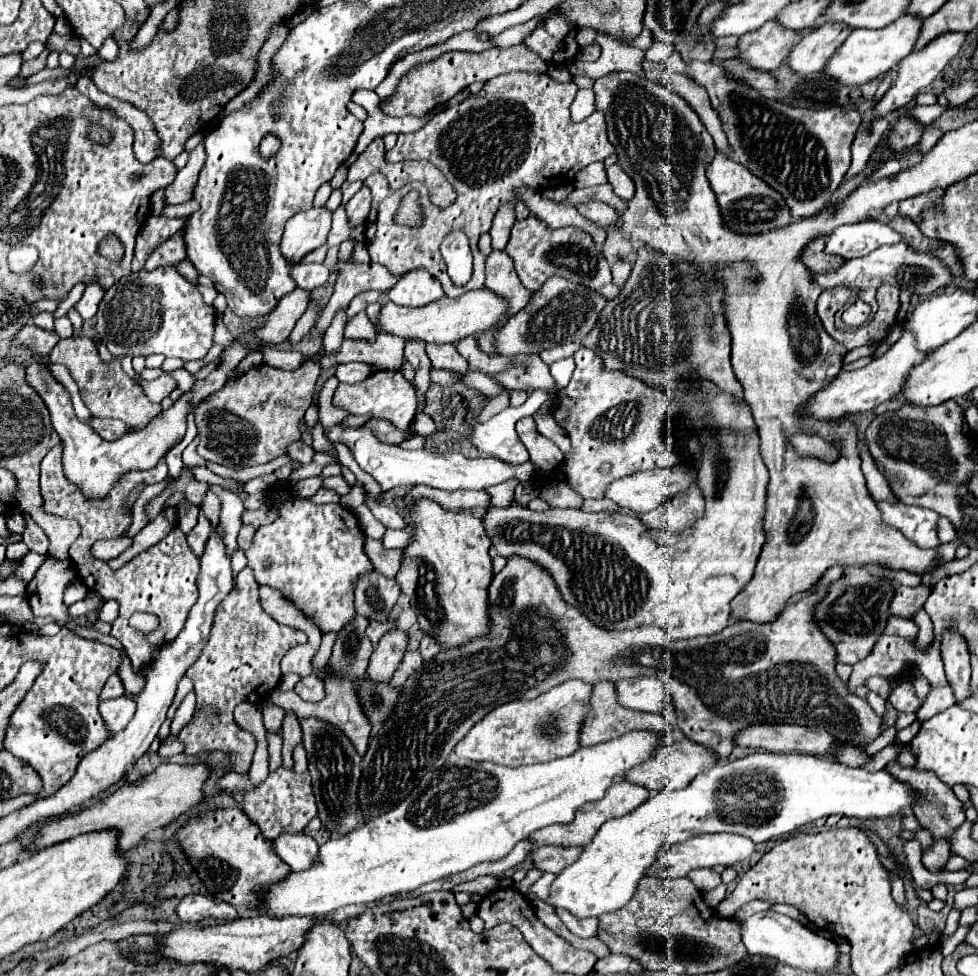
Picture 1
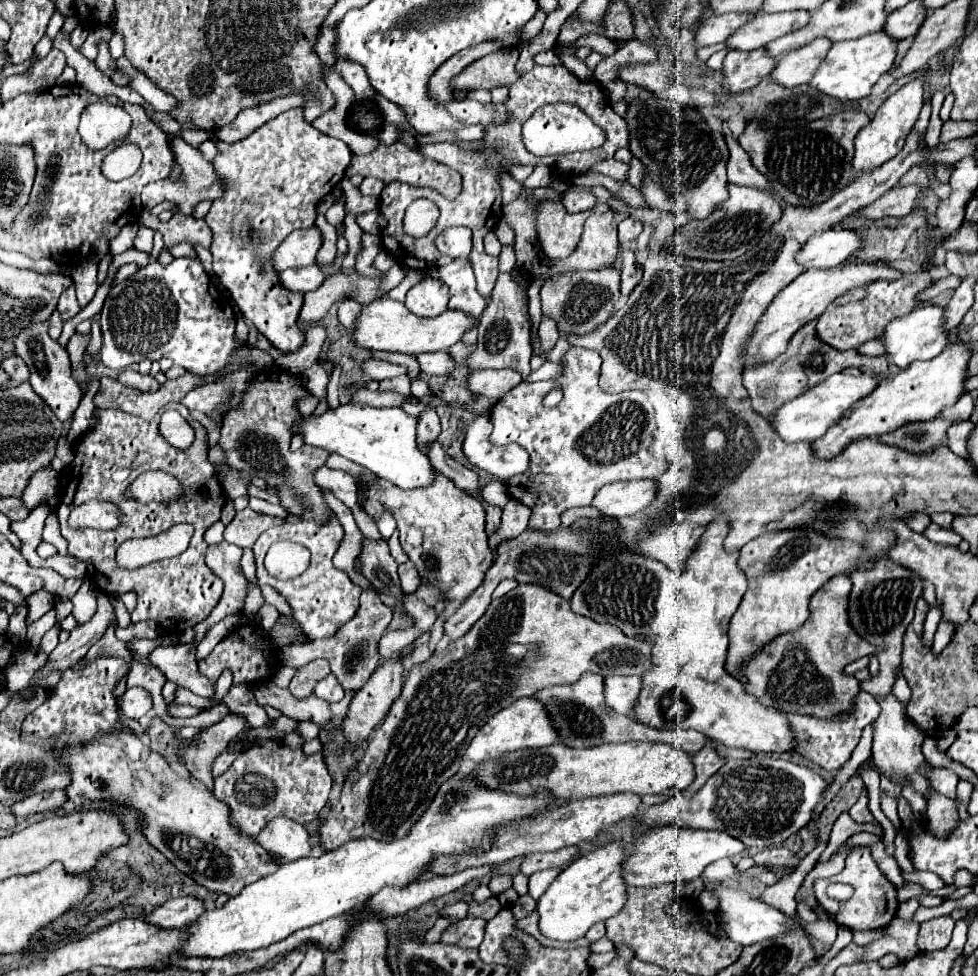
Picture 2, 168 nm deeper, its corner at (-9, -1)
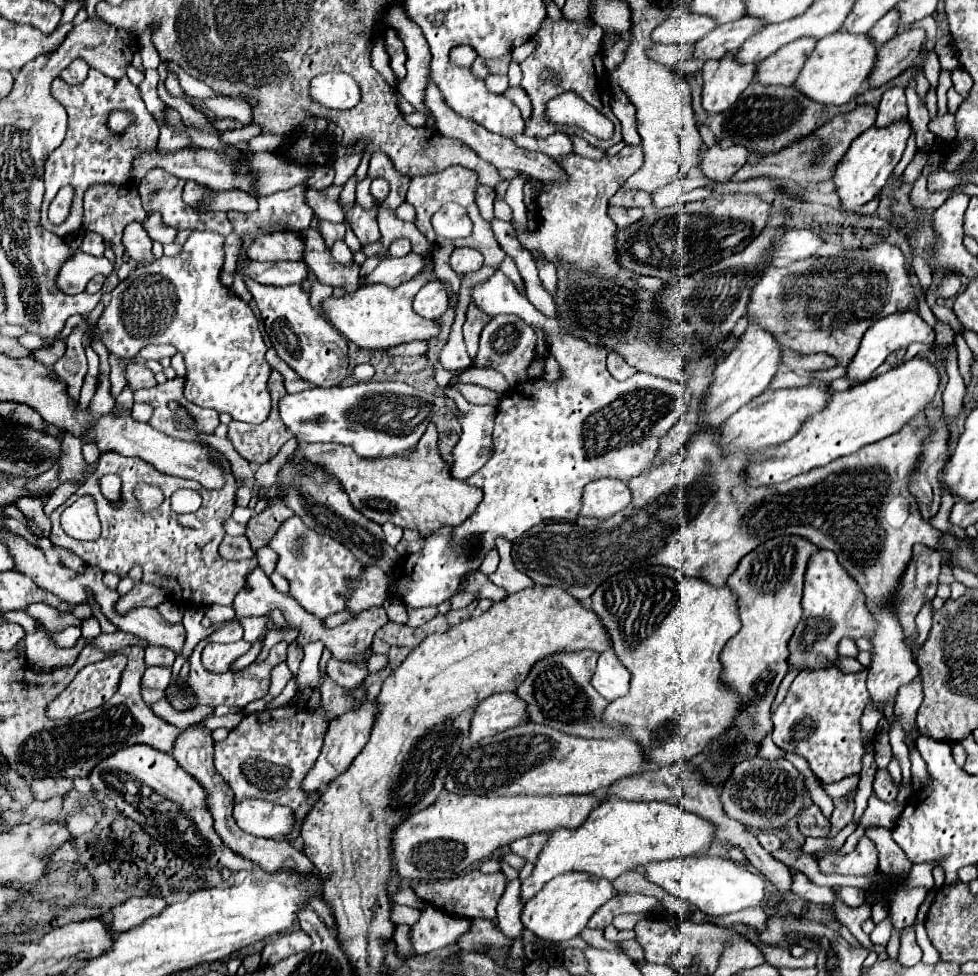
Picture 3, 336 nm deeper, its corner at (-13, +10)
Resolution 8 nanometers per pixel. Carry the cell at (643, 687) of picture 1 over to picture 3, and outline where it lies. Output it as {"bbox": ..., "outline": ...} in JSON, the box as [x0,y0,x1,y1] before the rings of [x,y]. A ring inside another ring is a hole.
{"bbox":[593,650,631,700],"outline":[[[607,650],[599,656],[597,670],[593,674],[593,688],[607,700],[615,700],[629,690],[629,680],[631,672],[619,662],[613,650]]]}

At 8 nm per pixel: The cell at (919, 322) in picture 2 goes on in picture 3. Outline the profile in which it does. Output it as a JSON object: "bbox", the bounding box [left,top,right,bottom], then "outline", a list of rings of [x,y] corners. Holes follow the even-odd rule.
{"bbox":[847,310,935,384],"outline":[[[905,310],[905,312],[899,312],[899,314],[889,314],[887,318],[879,318],[879,322],[873,322],[873,326],[869,326],[869,330],[865,332],[865,336],[863,336],[863,340],[861,340],[861,346],[859,346],[859,352],[855,354],[853,362],[849,364],[847,376],[849,376],[855,384],[867,382],[867,380],[871,378],[873,370],[875,370],[877,366],[881,366],[889,354],[897,352],[899,348],[909,348],[913,342],[921,342],[921,344],[929,344],[929,346],[935,344],[935,332],[933,332],[933,328],[919,316],[919,312],[915,312],[915,310]]]}

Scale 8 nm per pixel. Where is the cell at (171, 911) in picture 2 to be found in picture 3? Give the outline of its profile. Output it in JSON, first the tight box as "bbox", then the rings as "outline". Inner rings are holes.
{"bbox":[107,896,169,930],"outline":[[[143,896],[143,898],[131,898],[123,902],[121,906],[111,910],[111,916],[107,918],[107,924],[111,930],[131,930],[139,926],[139,922],[145,922],[147,918],[163,912],[169,906],[165,898],[159,896]]]}

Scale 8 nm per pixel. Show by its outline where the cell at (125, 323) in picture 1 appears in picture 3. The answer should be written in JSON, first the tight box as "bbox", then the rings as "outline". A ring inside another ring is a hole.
{"bbox":[101,232,271,424],"outline":[[[193,232],[187,238],[187,242],[183,244],[181,254],[171,256],[171,258],[169,256],[161,256],[155,262],[151,262],[151,266],[139,266],[139,268],[131,270],[131,274],[113,288],[111,300],[109,300],[109,304],[105,306],[105,310],[101,314],[101,318],[103,318],[103,338],[101,340],[109,348],[109,352],[111,354],[119,354],[119,358],[135,358],[135,356],[139,356],[141,348],[145,348],[149,344],[171,344],[171,346],[175,346],[185,358],[185,366],[187,366],[185,398],[189,402],[193,402],[197,406],[203,406],[203,408],[213,408],[217,412],[227,412],[235,420],[241,420],[241,422],[259,424],[269,416],[269,410],[271,410],[271,398],[269,398],[269,390],[267,390],[267,380],[269,380],[269,374],[271,374],[271,366],[265,360],[267,346],[265,346],[263,336],[259,332],[259,322],[257,322],[253,310],[235,292],[231,292],[231,288],[227,288],[227,286],[223,288],[221,282],[219,282],[219,274],[221,274],[221,266],[223,266],[223,242],[225,242],[225,238],[221,234],[215,234],[215,232]]]}

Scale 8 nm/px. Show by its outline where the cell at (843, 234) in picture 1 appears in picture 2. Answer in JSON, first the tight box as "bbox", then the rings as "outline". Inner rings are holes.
{"bbox":[797,229,861,269],"outline":[[[829,229],[811,237],[797,253],[797,263],[805,269],[829,269],[847,261],[861,247],[861,237],[855,231]]]}

